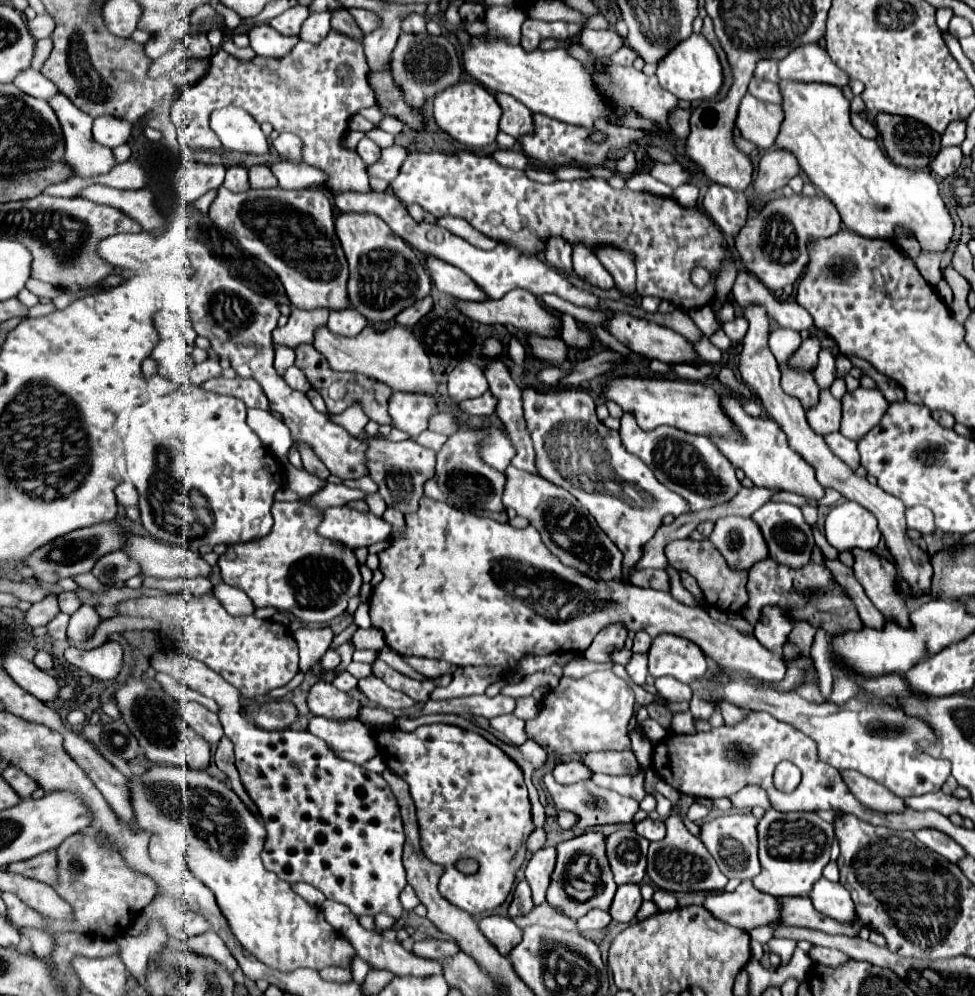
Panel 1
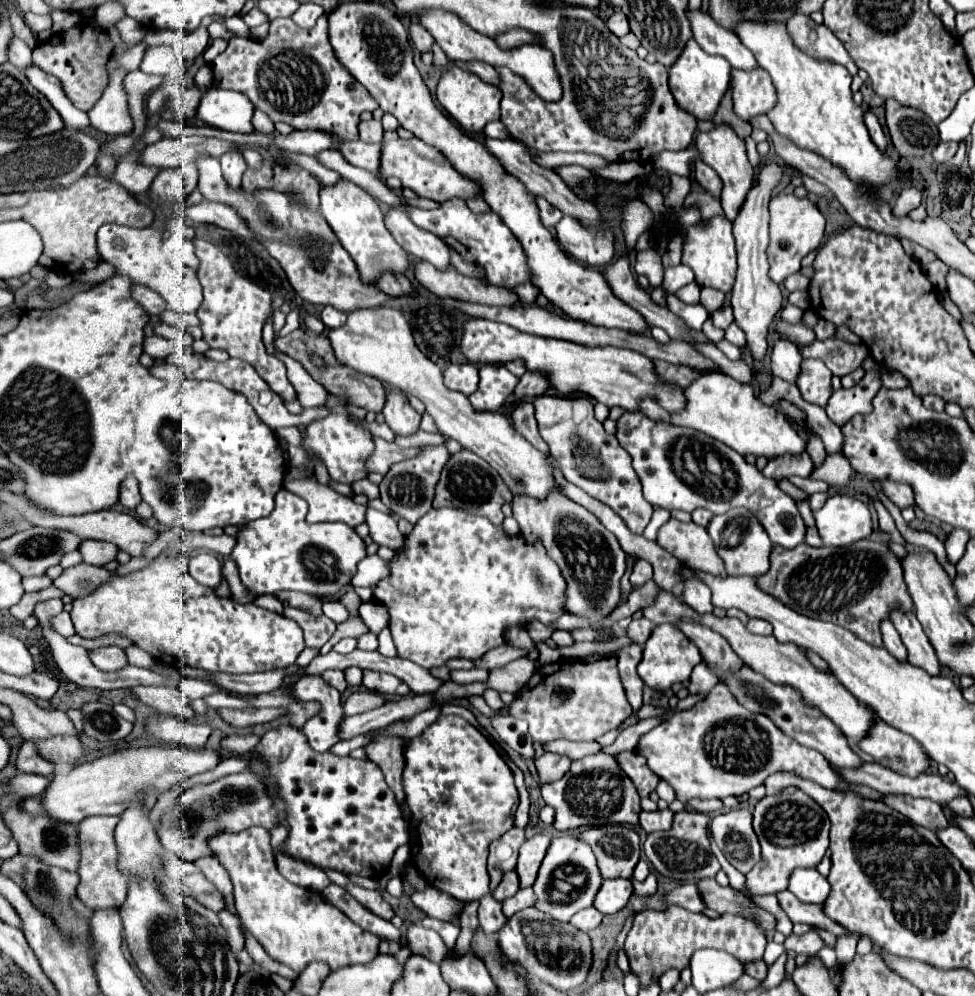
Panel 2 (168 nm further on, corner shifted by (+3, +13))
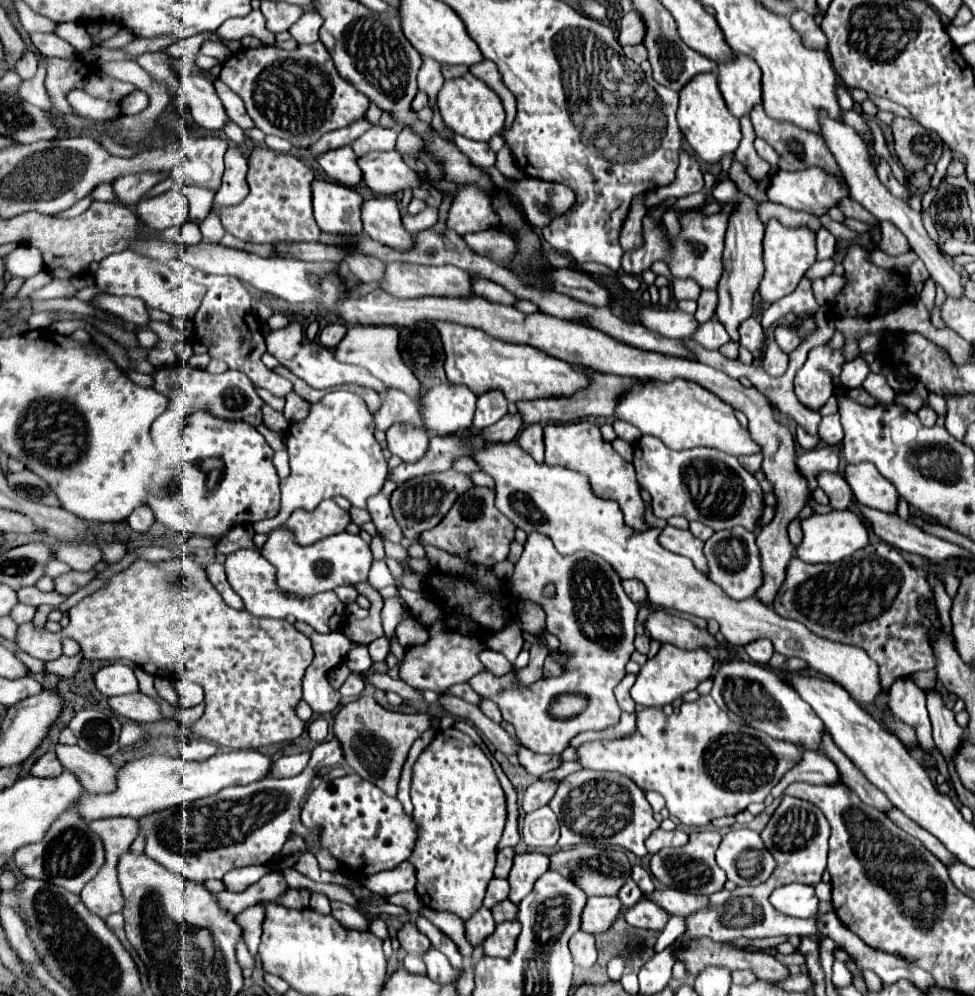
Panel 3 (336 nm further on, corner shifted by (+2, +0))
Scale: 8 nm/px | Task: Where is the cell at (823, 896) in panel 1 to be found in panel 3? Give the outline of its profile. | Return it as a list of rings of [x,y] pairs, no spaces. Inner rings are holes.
[[[801,883],[781,885],[771,893],[769,901],[777,911],[801,919],[815,917],[819,911],[819,899],[811,885],[801,885]]]

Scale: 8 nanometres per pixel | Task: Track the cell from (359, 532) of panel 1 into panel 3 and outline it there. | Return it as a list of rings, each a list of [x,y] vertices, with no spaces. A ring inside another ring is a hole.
[[[327,499],[327,501],[321,501],[313,511],[295,509],[285,525],[293,529],[297,543],[311,545],[329,535],[343,533],[349,523],[351,523],[349,511],[341,509],[331,499]]]

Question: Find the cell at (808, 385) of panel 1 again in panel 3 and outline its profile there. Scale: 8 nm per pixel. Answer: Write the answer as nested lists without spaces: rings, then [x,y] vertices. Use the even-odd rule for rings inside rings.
[[[769,341],[765,347],[765,355],[763,355],[763,369],[771,375],[771,377],[781,377],[787,367],[789,367],[789,357],[777,347],[775,341]]]

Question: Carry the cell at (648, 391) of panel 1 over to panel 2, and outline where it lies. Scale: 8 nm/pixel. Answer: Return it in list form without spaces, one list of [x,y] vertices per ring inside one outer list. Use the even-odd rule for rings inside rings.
[[[470,318],[468,322],[464,322],[462,328],[460,352],[472,364],[508,364],[514,360],[524,360],[526,370],[542,372],[548,378],[550,386],[558,392],[558,396],[592,396],[596,402],[602,402],[608,408],[620,406],[628,412],[634,412],[638,410],[638,400],[642,396],[654,396],[662,408],[666,408],[668,412],[676,412],[684,406],[686,400],[682,388],[674,384],[662,384],[656,378],[650,358],[624,348],[586,348],[574,342],[516,332],[516,328],[500,322]]]

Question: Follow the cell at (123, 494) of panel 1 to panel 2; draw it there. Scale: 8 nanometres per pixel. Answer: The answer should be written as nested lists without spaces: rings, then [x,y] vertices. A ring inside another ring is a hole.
[[[128,476],[128,478],[122,482],[122,486],[120,486],[120,502],[122,502],[126,508],[130,508],[130,510],[134,510],[134,508],[142,502],[142,496],[140,496],[140,492],[138,492],[138,482],[136,482],[134,476]]]

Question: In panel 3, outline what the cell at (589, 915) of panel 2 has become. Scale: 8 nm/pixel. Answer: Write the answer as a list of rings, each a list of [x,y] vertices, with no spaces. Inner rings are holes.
[[[577,931],[571,941],[569,941],[569,949],[571,949],[571,955],[575,961],[579,959],[585,959],[585,965],[591,967],[597,959],[597,951],[595,951],[595,937],[585,933],[585,931]]]

